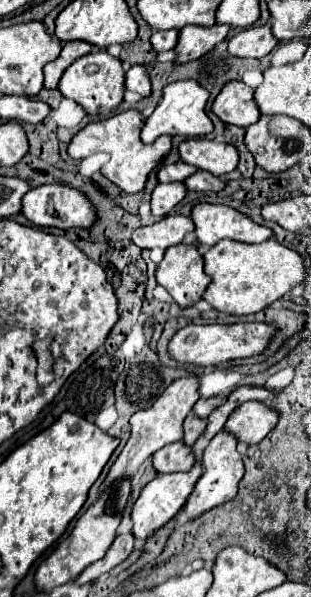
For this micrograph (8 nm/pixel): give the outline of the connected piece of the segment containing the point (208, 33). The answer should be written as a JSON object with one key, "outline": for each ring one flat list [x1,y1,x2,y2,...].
{"outline":[[214,24,210,28,202,26,184,26,178,36,176,62,190,62,204,56,208,50,214,48,216,42,222,42,228,34,228,24]]}

